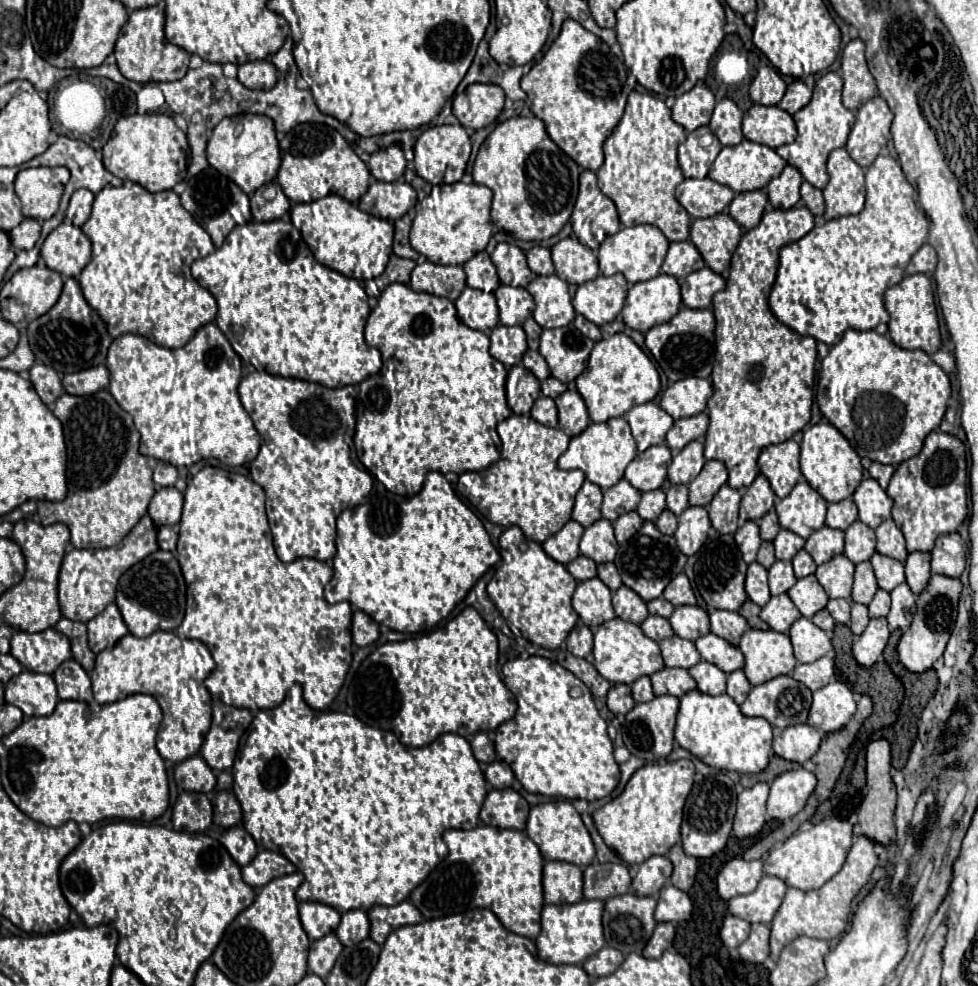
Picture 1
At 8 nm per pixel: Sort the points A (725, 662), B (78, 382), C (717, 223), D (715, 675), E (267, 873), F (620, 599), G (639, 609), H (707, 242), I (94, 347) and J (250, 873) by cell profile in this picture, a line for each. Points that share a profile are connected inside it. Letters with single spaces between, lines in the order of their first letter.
A
B
C H
D
E J
F G
I

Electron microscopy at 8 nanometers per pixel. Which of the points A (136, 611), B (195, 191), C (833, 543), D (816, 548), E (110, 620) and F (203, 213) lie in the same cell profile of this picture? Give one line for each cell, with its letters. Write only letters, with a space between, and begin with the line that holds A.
A
B F
C D
E

